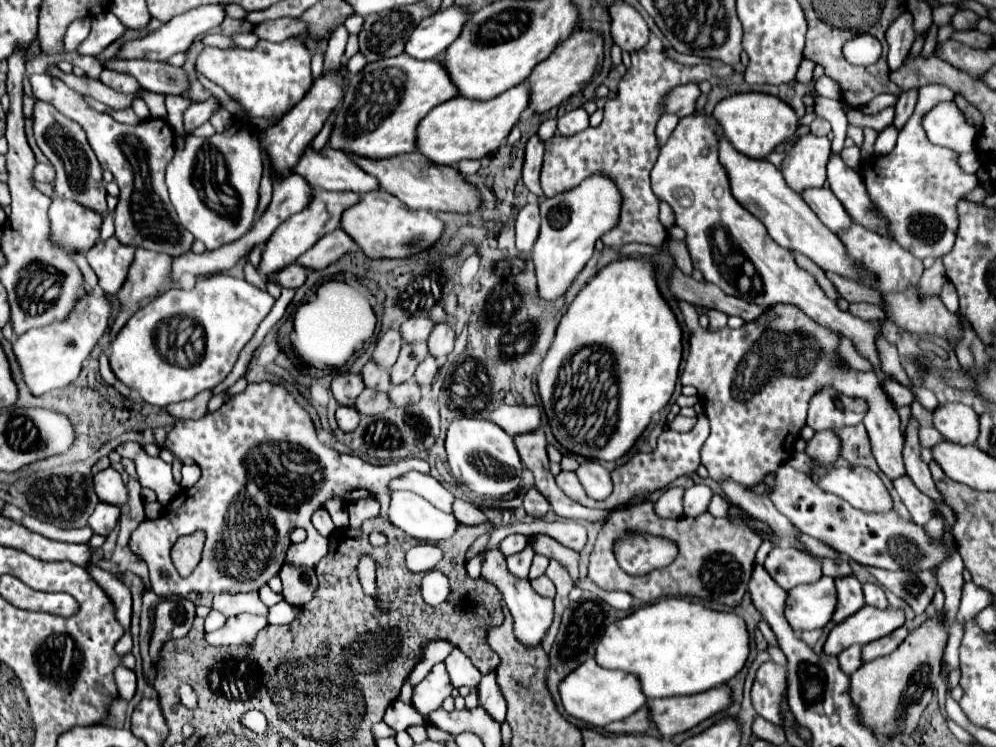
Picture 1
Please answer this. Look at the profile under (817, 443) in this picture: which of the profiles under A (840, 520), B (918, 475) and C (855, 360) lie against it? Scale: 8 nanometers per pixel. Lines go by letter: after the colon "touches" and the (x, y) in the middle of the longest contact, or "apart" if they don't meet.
A: touches (809, 475)
B: apart
C: apart

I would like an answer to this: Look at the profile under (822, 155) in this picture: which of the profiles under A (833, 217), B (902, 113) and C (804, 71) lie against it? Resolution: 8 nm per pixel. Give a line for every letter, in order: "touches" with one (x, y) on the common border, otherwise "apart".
A: touches (812, 187)
B: apart
C: apart

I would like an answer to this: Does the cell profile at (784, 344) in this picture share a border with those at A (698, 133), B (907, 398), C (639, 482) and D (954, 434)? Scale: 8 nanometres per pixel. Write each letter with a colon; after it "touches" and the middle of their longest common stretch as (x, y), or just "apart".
A: touches (807, 315)
B: touches (888, 395)
C: touches (707, 436)
D: apart

